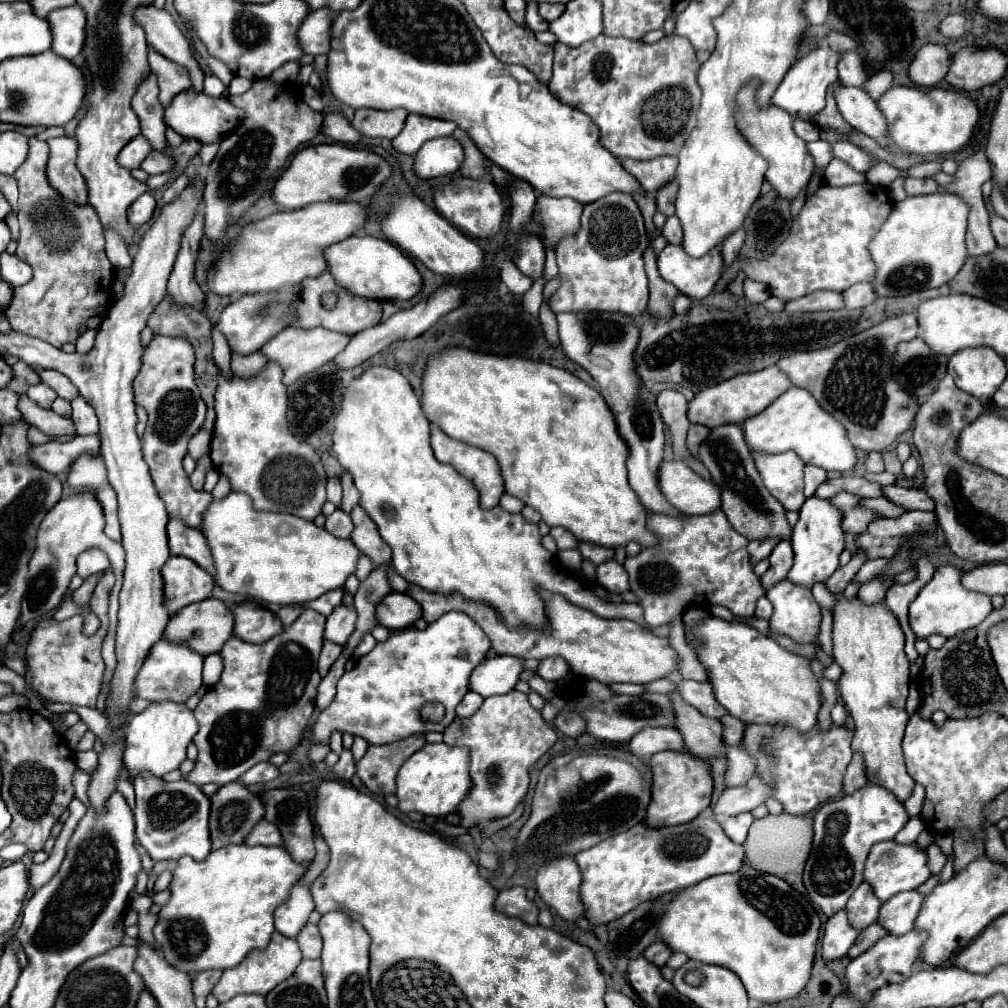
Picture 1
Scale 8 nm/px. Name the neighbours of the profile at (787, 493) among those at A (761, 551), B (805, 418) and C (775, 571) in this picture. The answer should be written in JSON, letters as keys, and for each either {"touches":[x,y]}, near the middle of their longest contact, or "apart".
{"A":"apart","B":{"touches":[780,453]},"C":"apart"}

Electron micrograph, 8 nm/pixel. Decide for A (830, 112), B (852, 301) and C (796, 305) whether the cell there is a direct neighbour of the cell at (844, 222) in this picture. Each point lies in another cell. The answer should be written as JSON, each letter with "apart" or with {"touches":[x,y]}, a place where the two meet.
{"A":"apart","B":{"touches":[856,283]},"C":{"touches":[813,292]}}

